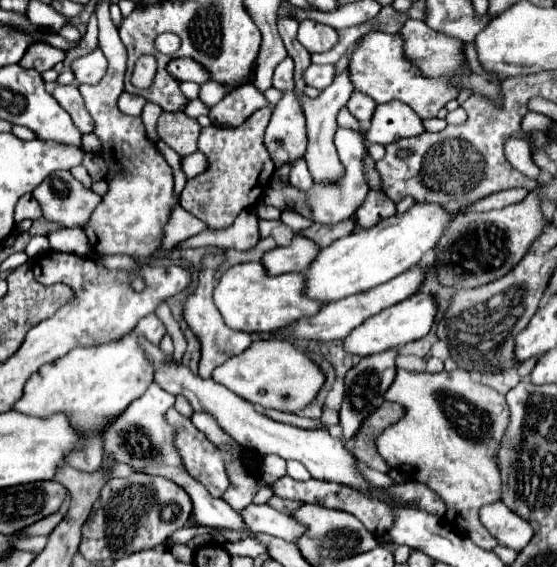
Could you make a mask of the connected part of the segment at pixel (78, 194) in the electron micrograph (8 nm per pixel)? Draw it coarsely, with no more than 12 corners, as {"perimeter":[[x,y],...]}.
{"perimeter":[[68,170],[34,192],[44,218],[84,226],[100,196]]}

